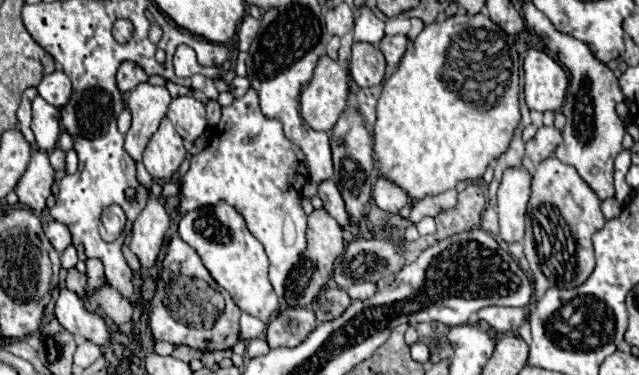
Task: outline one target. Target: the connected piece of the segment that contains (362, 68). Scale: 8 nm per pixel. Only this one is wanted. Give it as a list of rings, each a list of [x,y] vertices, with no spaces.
[[[354,42],[350,58],[350,76],[360,86],[378,86],[384,80],[386,60],[378,46],[370,42]]]

